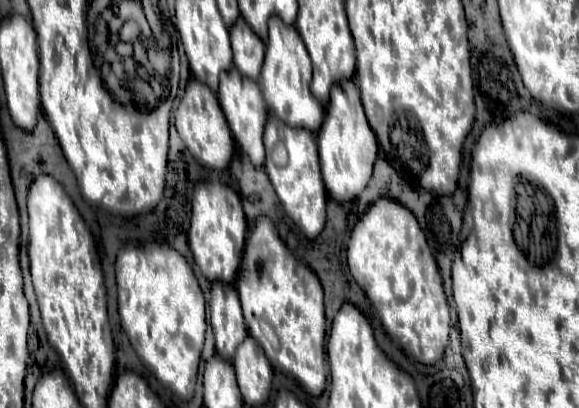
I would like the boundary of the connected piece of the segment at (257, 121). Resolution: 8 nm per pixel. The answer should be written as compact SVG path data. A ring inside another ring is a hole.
M230 69L230 73L222 73L218 101L226 115L234 141L250 157L254 167L262 167L264 165L264 125L268 121L268 109L266 109L266 103L262 101L262 91L258 89L258 83L246 81L246 77L242 77L240 73L234 73L234 69Z

